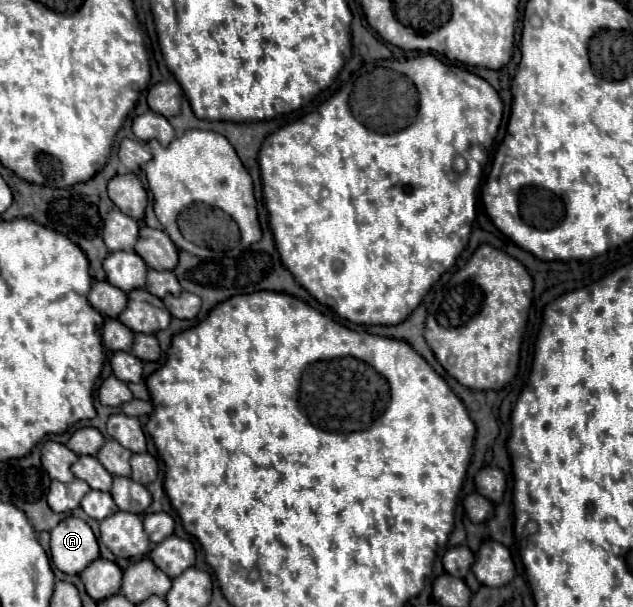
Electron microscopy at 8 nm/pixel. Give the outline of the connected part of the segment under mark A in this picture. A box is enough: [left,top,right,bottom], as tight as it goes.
[51,518,99,574]

